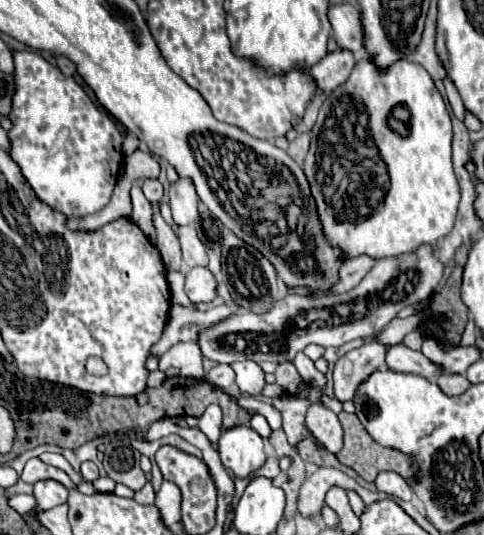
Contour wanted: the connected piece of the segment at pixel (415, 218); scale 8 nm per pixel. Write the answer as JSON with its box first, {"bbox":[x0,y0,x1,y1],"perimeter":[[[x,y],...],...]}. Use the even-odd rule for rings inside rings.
{"bbox":[303,49,459,259],"perimeter":[[[337,49],[311,67],[311,77],[317,81],[317,87],[329,95],[323,101],[319,117],[313,125],[311,149],[305,157],[303,171],[317,201],[319,219],[329,243],[341,247],[343,257],[367,253],[375,259],[411,253],[423,243],[437,245],[437,241],[453,229],[459,205],[459,183],[451,163],[453,131],[449,111],[431,75],[419,63],[407,59],[395,61],[389,69],[377,69],[377,65],[373,65],[373,57],[363,57],[355,65],[353,53]],[[371,133],[391,133],[391,151],[389,147],[383,147],[381,151]],[[389,189],[391,199],[385,199]]]}

